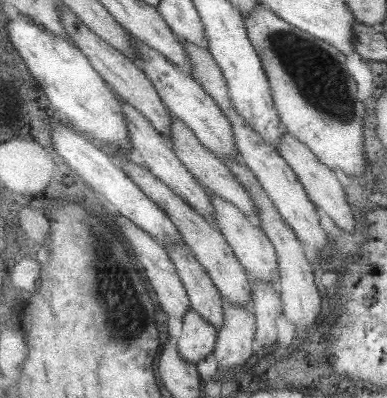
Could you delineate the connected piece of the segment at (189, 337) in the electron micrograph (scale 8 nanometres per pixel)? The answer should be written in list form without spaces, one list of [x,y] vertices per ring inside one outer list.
[[[190,309],[184,315],[181,333],[176,347],[184,361],[196,365],[198,361],[212,355],[216,347],[217,331],[212,327],[212,323],[208,323],[196,313],[196,309]]]

